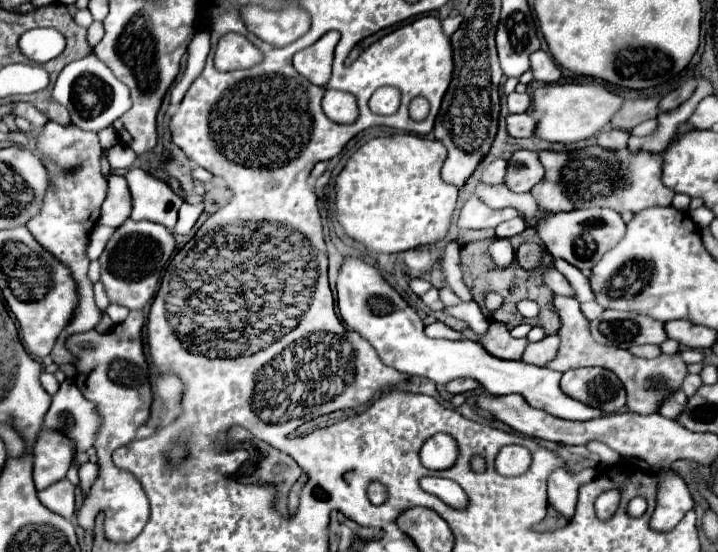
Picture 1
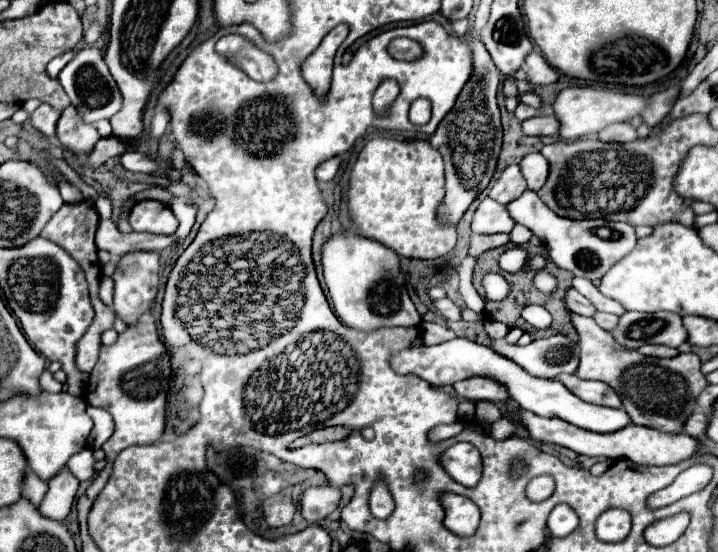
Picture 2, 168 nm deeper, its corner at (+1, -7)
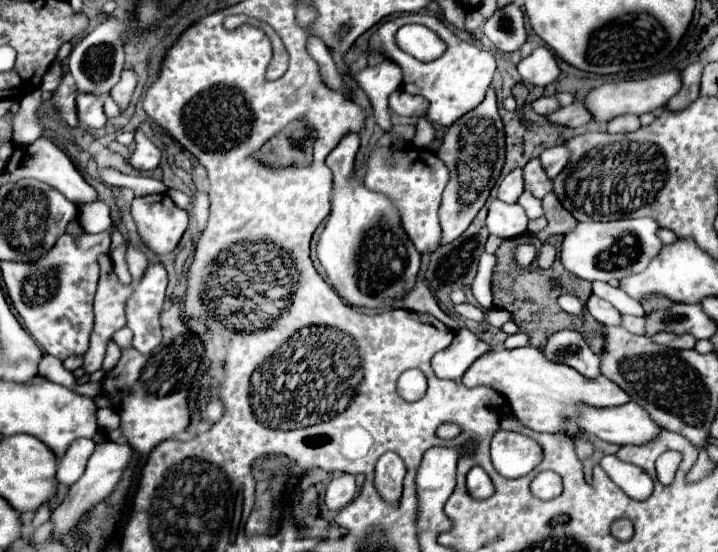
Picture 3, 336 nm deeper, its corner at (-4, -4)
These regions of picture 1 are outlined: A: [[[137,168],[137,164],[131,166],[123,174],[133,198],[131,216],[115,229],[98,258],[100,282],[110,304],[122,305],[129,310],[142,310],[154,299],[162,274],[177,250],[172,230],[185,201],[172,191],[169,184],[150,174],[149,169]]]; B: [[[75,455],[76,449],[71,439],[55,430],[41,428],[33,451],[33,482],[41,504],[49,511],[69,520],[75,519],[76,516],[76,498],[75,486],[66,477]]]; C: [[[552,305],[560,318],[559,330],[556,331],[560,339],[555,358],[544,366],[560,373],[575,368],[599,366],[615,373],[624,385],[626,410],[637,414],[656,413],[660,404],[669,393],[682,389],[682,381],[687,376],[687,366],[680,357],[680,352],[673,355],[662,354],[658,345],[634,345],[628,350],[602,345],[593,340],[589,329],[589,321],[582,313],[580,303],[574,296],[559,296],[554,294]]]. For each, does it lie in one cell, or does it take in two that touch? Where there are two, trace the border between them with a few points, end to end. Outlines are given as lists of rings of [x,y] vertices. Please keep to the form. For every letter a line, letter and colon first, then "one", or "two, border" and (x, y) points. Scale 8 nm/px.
A: two, border (130, 218), (159, 222), (171, 230)
B: two, border (65, 479), (56, 481), (38, 492)
C: two, border (628, 349), (633, 354), (644, 358), (651, 358), (661, 354)

